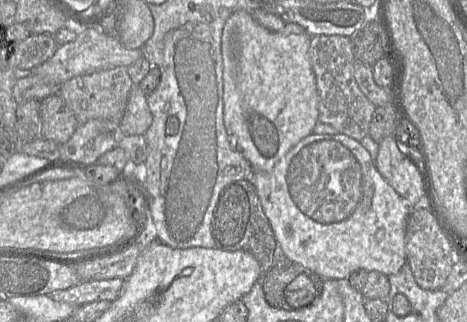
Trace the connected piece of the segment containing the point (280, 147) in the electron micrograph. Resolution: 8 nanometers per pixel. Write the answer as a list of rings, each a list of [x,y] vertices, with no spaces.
[[[245,10],[235,11],[226,20],[221,38],[223,61],[223,123],[232,146],[250,163],[253,172],[270,171],[300,140],[313,133],[318,122],[318,91],[316,77],[309,58],[311,36],[304,34],[282,34],[268,30],[258,24]]]

